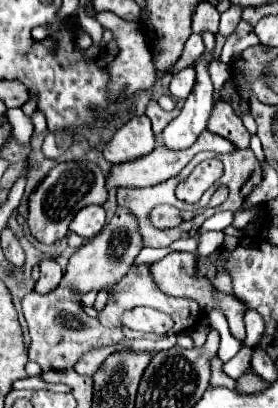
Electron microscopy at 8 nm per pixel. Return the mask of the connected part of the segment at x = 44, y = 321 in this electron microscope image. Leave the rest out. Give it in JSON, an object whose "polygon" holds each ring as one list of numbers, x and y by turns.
{"polygon":[[117,206,115,216,107,222,103,232,91,238,69,258,67,272,57,290,49,294,37,294,33,290,23,298,21,306,31,336,29,344,31,362,37,362,43,368,43,372,69,370,81,358,81,354,99,346,109,346,123,338,119,330,109,330,101,326,97,318,89,318,87,314,83,314,79,294,85,294,89,290,101,290,103,286,121,280,127,274,133,260,137,258,137,254,141,252,141,248,143,246,141,246,141,234,137,234,137,218,133,218,133,214,125,210,125,206]]}

